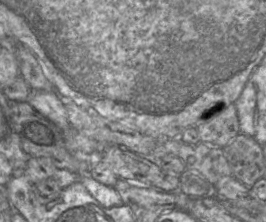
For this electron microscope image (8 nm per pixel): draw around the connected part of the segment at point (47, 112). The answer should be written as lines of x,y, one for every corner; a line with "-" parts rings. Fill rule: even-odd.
31,89
26,101
38,113
55,124
62,131
71,128
65,104
55,92

